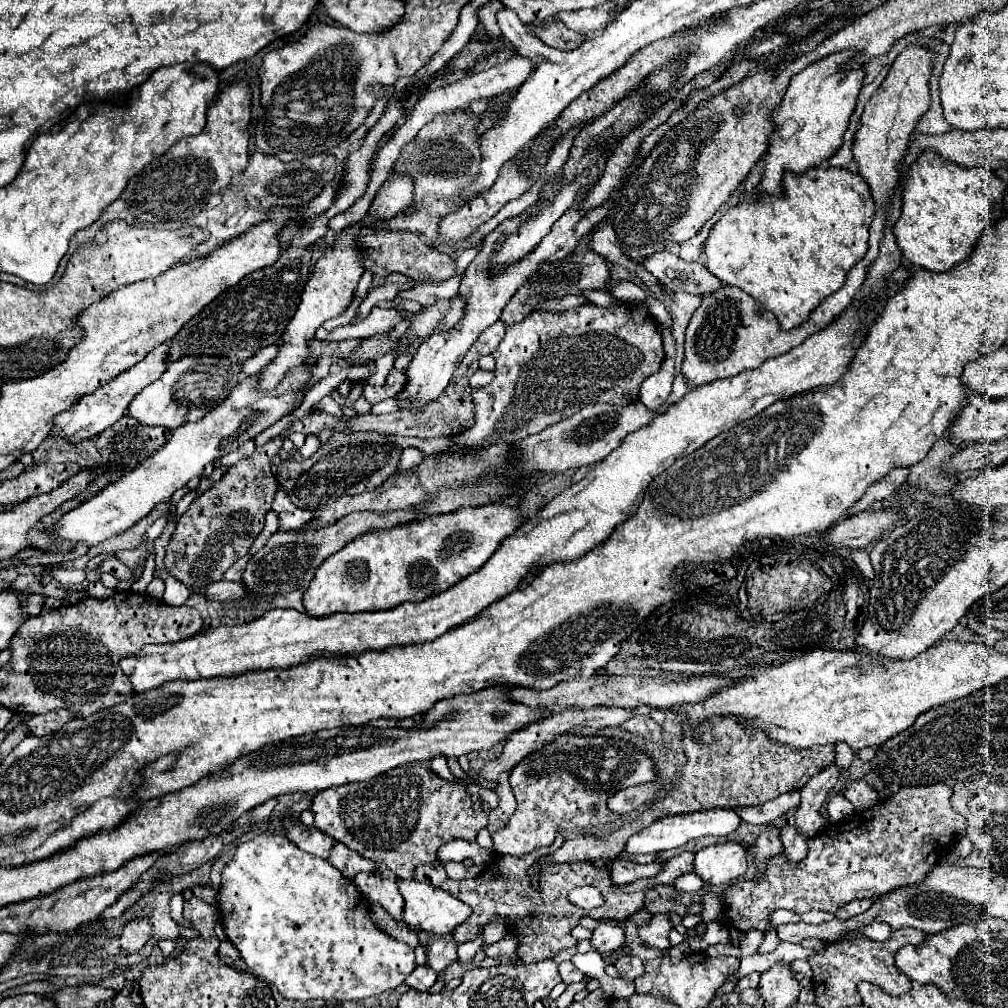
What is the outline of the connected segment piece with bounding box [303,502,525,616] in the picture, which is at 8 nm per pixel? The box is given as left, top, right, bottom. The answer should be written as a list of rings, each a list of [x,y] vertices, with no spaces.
[[[491,502],[413,520],[413,524],[399,524],[391,530],[367,532],[335,552],[335,556],[329,556],[315,570],[303,594],[305,610],[311,616],[327,616],[333,612],[353,614],[387,610],[401,602],[421,602],[477,572],[499,548],[501,540],[511,536],[523,522],[519,506]]]

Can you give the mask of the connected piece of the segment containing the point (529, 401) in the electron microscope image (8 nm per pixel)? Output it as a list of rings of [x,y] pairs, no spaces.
[[[619,302],[609,308],[583,304],[563,314],[533,312],[527,320],[507,326],[505,338],[491,356],[497,362],[495,380],[485,388],[473,390],[475,426],[455,436],[455,446],[451,450],[487,446],[497,440],[519,442],[563,418],[571,418],[585,404],[607,402],[627,406],[637,400],[641,382],[661,368],[665,352],[659,324],[653,320],[649,310],[637,302]]]

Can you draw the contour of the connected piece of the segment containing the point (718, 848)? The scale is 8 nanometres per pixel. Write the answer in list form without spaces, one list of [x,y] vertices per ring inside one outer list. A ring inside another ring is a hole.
[[[727,840],[695,854],[695,874],[713,886],[729,884],[747,870],[747,850],[741,842]]]

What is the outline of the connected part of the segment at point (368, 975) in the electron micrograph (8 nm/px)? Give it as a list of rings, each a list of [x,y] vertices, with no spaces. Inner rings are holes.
[[[257,834],[237,846],[233,860],[223,870],[219,888],[219,908],[223,908],[223,930],[229,942],[241,952],[255,978],[273,982],[289,1000],[361,1000],[393,990],[405,982],[415,968],[415,954],[409,944],[397,942],[387,932],[379,932],[371,920],[369,902],[355,882],[347,880],[327,860],[297,848],[283,834]]]

